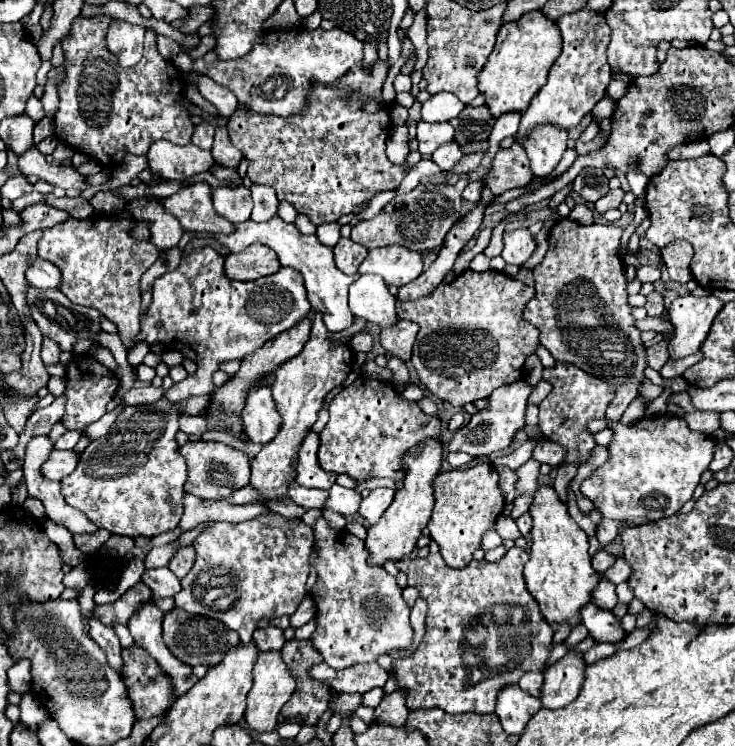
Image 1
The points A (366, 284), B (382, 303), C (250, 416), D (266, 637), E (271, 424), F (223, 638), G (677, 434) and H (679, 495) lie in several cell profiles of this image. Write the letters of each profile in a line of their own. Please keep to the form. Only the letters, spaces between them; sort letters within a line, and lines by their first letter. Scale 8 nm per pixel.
A B
C E
D
F
G H

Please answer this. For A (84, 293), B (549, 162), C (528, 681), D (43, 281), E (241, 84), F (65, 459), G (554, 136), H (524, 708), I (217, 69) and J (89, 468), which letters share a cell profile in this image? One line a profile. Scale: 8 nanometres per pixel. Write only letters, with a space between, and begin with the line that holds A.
A
B G
C
D
E I
F
H
J

